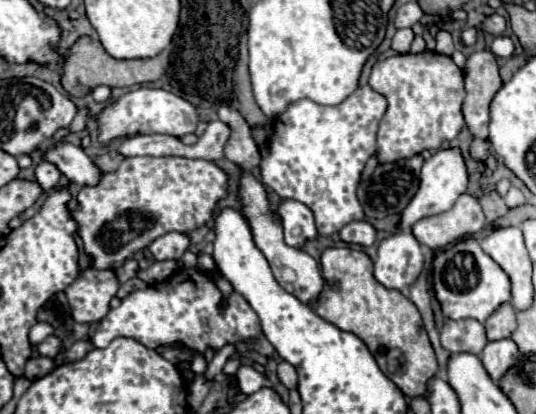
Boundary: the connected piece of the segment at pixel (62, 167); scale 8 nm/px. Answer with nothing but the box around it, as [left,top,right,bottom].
[45,143,101,185]

